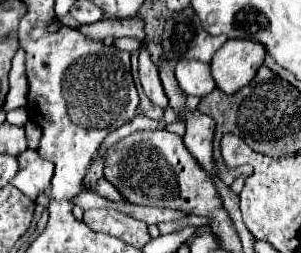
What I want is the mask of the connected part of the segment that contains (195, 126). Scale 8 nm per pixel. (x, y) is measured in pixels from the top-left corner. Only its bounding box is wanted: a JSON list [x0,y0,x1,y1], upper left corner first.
[183,112,215,174]

